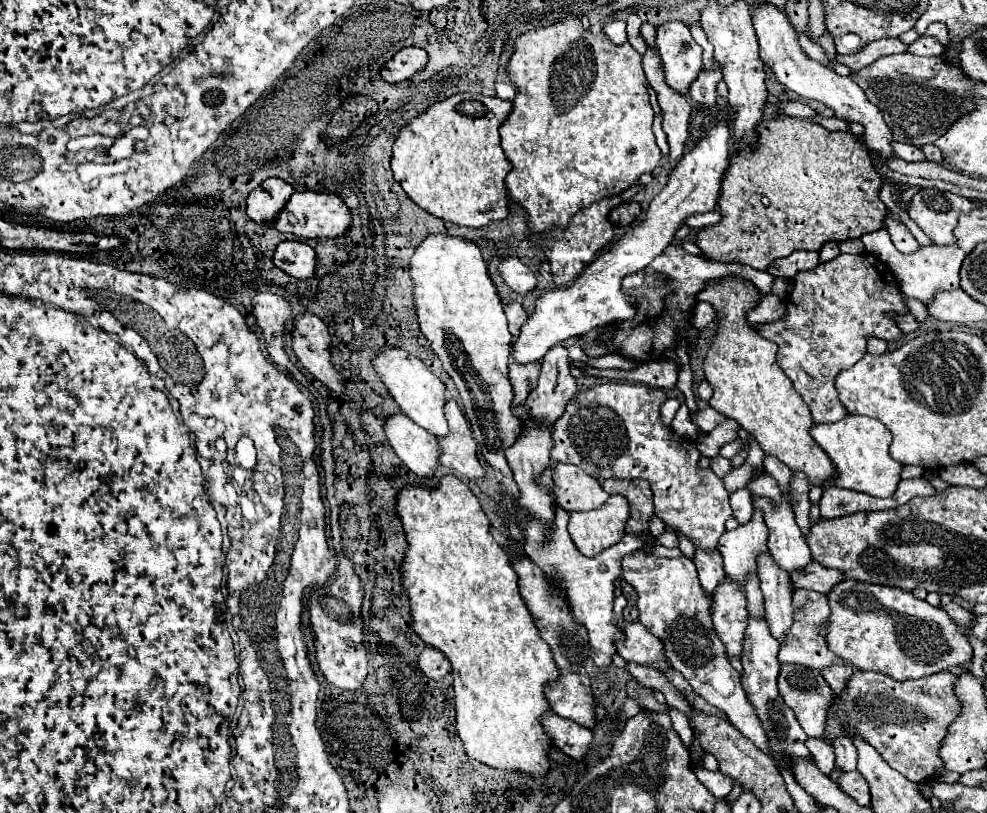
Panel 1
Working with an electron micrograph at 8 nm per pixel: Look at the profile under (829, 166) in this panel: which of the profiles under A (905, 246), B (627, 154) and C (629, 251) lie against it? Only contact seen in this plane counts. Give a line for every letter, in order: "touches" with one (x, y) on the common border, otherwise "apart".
A: touches (883, 220)
B: apart
C: touches (722, 180)

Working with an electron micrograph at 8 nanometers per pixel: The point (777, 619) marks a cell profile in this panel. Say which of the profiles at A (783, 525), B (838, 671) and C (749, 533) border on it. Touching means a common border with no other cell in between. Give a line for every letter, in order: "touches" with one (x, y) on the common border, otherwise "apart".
A: touches (778, 564)
B: apart
C: touches (758, 561)

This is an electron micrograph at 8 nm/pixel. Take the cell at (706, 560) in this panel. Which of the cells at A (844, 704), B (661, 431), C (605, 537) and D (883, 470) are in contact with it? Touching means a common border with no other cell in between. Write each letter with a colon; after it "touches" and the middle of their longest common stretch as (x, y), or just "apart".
A: apart
B: touches (705, 550)
C: apart
D: apart

